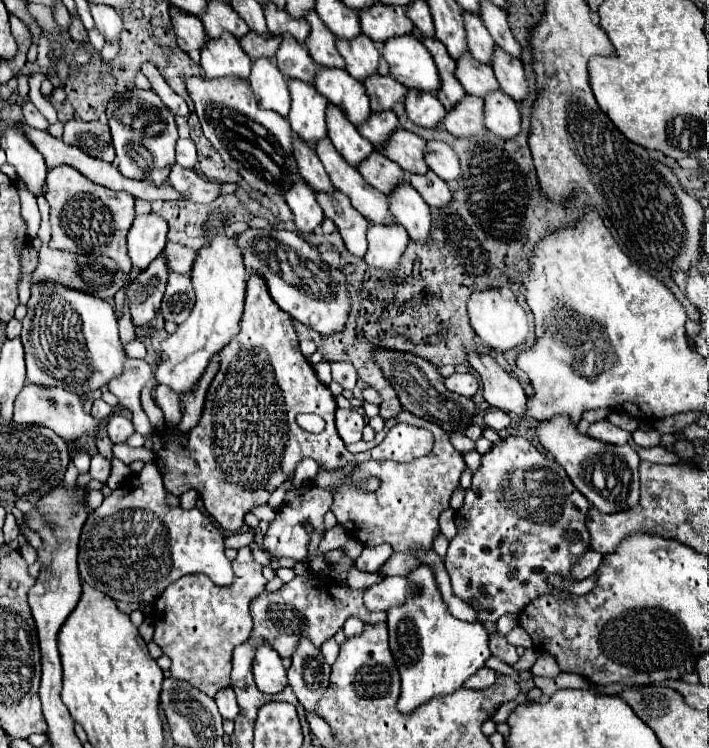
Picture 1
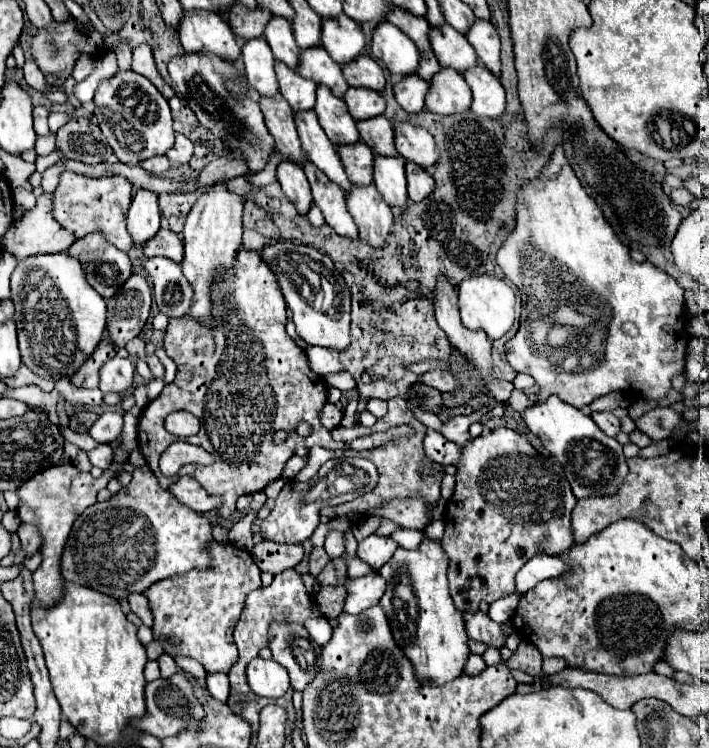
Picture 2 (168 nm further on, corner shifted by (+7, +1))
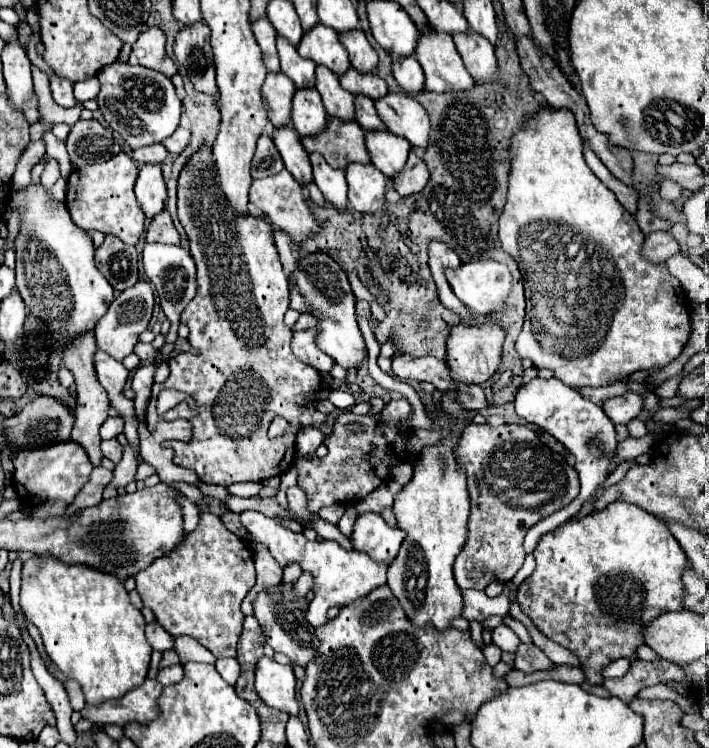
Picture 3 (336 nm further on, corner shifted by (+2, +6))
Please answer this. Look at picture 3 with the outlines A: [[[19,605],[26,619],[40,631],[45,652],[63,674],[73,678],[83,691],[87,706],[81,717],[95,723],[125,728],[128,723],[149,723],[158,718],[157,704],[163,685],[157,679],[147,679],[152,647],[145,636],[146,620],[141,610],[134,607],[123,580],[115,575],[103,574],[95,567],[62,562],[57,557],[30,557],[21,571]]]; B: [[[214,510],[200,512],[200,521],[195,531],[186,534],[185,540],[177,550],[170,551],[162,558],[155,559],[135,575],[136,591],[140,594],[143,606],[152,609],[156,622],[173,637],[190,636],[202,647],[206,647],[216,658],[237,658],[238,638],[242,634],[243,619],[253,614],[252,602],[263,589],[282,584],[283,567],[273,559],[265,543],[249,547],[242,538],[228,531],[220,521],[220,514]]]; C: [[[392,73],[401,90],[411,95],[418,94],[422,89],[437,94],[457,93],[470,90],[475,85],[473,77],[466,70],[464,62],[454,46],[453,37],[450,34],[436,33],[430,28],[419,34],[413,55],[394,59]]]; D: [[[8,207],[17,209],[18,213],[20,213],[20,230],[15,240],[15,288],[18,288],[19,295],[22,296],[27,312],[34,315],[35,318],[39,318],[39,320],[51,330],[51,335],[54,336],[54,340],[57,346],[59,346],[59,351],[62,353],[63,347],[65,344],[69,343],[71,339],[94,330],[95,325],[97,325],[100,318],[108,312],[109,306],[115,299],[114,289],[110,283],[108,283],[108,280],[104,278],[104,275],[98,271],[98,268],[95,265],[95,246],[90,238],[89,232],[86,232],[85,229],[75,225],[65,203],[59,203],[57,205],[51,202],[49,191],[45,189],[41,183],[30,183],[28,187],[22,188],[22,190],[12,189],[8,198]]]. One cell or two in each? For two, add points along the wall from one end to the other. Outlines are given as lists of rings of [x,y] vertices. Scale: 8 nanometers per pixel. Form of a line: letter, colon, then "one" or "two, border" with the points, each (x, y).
A: two, border (146, 677), (138, 686), (128, 690), (119, 698), (104, 701), (99, 705), (87, 706)
B: two, border (252, 549), (256, 582), (240, 603), (245, 615)
C: two, border (414, 53), (423, 71), (425, 88)
D: one

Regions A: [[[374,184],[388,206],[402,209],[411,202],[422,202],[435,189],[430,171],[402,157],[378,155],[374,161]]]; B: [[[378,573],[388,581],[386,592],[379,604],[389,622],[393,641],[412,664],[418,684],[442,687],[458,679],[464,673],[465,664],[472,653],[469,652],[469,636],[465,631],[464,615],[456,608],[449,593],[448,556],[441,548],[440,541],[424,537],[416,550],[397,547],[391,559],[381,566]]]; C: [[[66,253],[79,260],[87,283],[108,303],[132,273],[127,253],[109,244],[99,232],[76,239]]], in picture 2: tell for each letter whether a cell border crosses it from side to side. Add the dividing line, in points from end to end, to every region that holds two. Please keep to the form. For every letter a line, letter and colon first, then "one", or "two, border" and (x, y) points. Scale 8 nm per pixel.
A: two, border (406, 161), (404, 163), (406, 190), (411, 201)
B: one
C: one

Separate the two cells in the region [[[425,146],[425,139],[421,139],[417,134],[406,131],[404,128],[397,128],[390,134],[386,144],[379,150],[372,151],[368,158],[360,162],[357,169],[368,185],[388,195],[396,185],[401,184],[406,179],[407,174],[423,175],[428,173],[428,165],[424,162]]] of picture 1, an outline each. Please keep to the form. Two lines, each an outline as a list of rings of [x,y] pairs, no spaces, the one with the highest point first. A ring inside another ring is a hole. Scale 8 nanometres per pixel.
[[[397,128],[380,150],[384,156],[397,163],[406,175],[411,173],[423,175],[429,170],[424,162],[425,146],[425,139],[404,128]]]
[[[380,149],[372,151],[368,158],[360,162],[357,169],[368,185],[385,195],[390,194],[396,185],[406,179],[404,170],[384,156]]]

